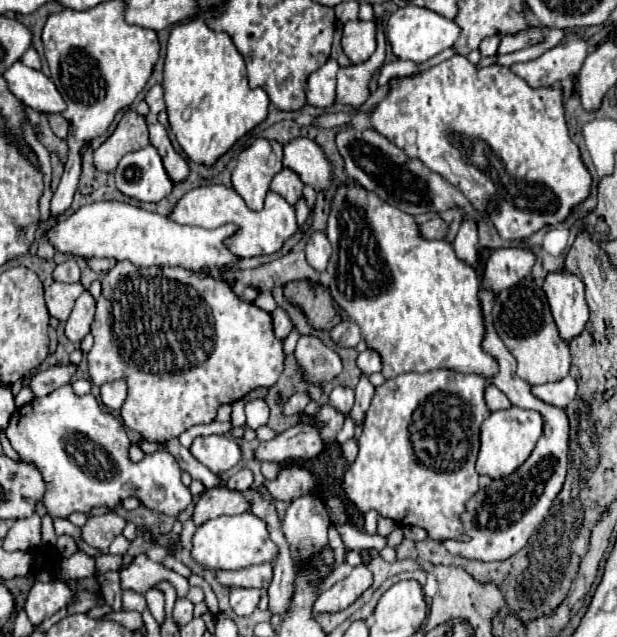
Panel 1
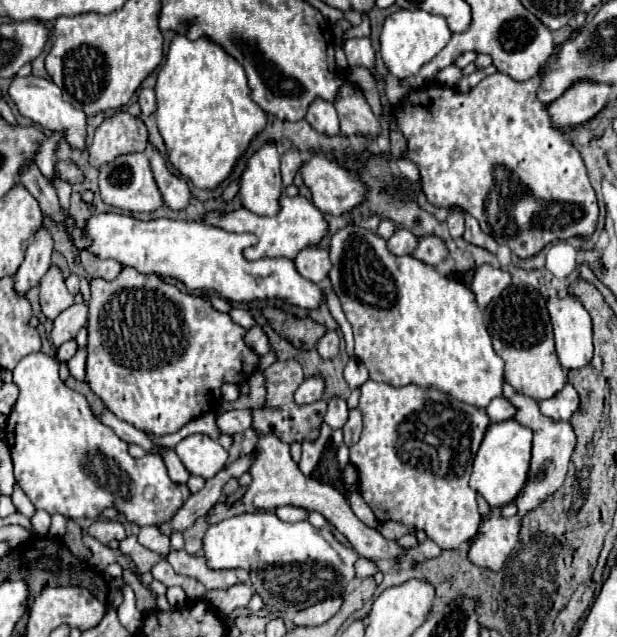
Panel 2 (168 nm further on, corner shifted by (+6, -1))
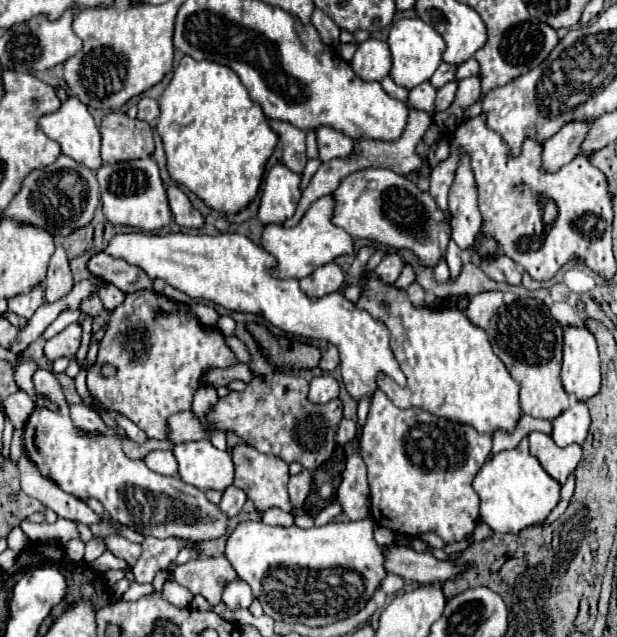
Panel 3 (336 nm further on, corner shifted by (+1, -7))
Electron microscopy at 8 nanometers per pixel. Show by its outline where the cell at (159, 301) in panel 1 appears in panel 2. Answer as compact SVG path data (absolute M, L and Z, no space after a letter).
M124 267L112 281L92 279L90 291L86 379L106 409L136 429L154 435L176 433L194 417L218 409L224 383L240 385L260 367L260 355L246 345L244 327L234 323L228 313L216 311L210 299L182 293L156 273L144 275Z

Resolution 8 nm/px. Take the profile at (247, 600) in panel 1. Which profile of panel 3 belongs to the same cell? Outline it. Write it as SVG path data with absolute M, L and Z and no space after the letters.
M237 579L237 581L231 581L225 585L223 589L223 603L229 607L229 609L249 609L253 601L253 593L251 593L251 587Z

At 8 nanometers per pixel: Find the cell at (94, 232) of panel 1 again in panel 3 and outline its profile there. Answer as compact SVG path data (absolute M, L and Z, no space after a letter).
M119 233L111 239L105 253L141 267L151 279L159 277L193 299L213 301L227 311L261 315L285 333L305 339L323 339L335 345L341 357L343 385L357 403L363 397L373 397L379 373L389 375L397 385L405 387L405 375L389 347L389 329L383 321L373 319L337 291L313 301L299 289L297 279L273 277L271 269L277 265L275 257L239 233L219 233L213 237L189 233Z

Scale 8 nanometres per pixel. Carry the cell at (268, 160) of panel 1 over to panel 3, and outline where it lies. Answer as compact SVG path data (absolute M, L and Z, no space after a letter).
M275 165L265 177L257 217L263 225L283 223L285 219L293 217L299 199L301 199L301 175L289 171L285 165Z

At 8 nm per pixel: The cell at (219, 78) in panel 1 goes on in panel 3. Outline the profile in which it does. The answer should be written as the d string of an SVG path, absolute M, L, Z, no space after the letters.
M183 57L179 67L173 73L171 83L159 99L161 115L157 123L157 133L163 139L167 155L167 171L171 179L179 185L185 185L195 193L205 205L215 211L235 215L243 211L257 195L265 163L271 157L277 145L277 133L269 127L265 113L257 103L251 101L245 85L237 79L235 71L213 61L195 61L193 57Z

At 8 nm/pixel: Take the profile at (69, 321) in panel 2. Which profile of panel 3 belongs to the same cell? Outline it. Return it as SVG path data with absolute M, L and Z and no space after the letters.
M73 323L45 343L45 357L49 361L55 361L59 357L73 357L79 349L79 343L81 343L81 325Z

